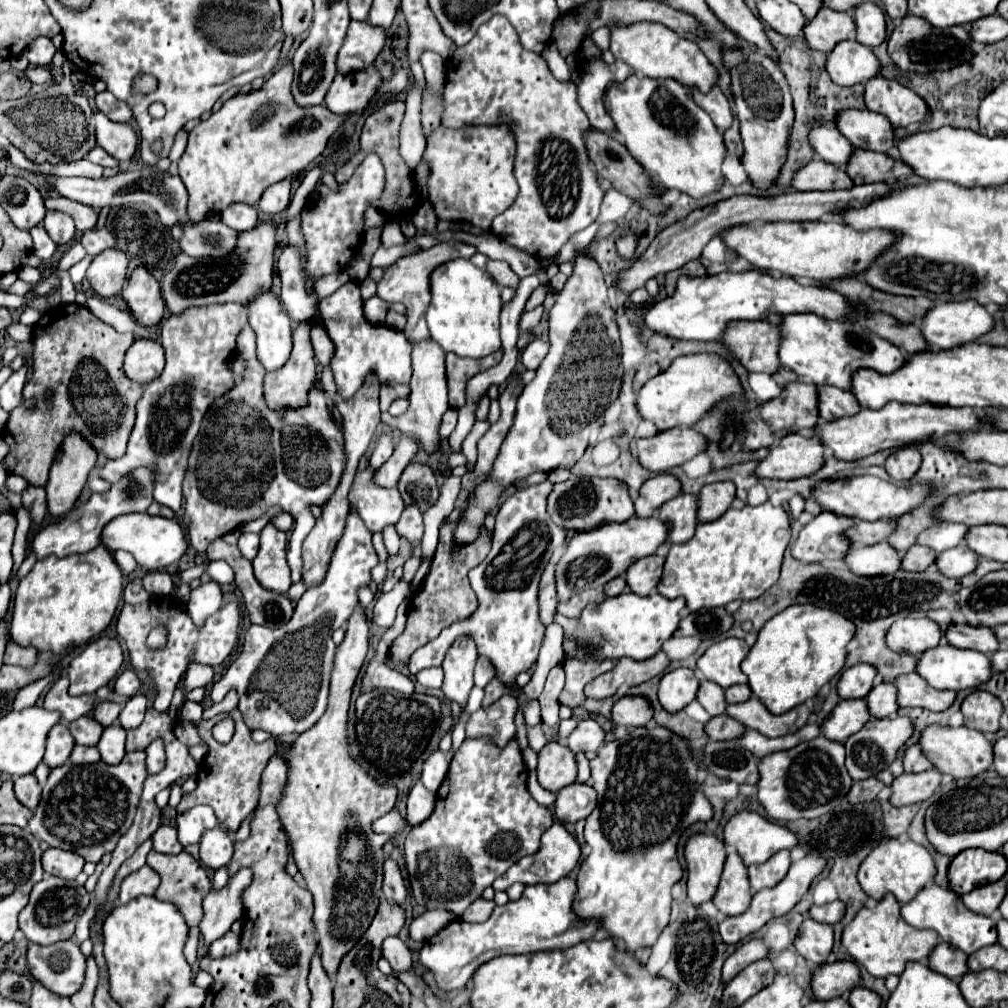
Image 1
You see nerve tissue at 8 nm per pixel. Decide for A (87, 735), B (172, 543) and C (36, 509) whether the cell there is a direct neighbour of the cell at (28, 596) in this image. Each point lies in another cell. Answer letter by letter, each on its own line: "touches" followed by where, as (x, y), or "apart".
A: apart
B: touches (106, 547)
C: apart

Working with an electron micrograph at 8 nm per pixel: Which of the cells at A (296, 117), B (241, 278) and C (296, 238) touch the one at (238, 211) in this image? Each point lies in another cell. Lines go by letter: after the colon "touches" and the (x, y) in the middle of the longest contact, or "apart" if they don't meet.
A: touches (238, 202)
B: touches (249, 229)
C: apart

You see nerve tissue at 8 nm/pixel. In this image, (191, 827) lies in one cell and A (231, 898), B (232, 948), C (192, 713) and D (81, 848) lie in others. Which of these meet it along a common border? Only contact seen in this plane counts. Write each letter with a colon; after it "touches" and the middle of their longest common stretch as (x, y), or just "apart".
A: apart
B: apart
C: apart
D: apart

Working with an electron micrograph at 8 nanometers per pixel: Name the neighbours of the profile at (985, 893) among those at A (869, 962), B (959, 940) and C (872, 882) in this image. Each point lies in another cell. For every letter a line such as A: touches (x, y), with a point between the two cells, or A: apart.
A: apart
B: touches (971, 909)
C: apart

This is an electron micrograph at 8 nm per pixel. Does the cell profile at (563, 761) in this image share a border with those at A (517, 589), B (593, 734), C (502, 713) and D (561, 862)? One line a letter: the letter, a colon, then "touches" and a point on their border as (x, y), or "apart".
A: apart
B: touches (569, 749)
C: apart
D: apart

